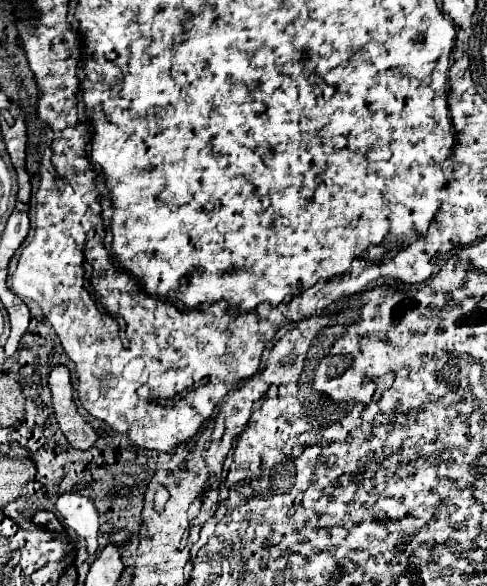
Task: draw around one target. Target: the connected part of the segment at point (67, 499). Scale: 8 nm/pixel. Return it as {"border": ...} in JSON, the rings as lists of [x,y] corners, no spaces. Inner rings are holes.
{"border":[[[62,493],[56,501],[58,517],[66,529],[72,529],[76,537],[86,543],[90,555],[98,549],[98,511],[88,497],[76,493]]]}

